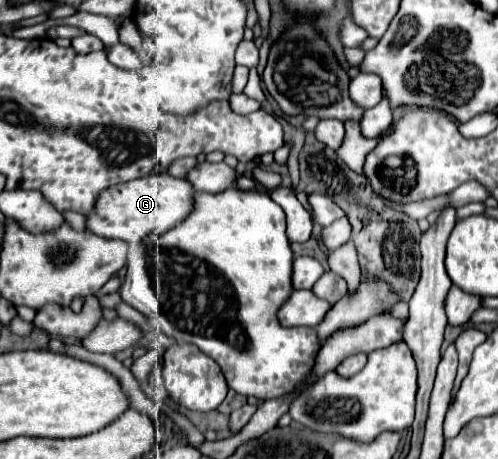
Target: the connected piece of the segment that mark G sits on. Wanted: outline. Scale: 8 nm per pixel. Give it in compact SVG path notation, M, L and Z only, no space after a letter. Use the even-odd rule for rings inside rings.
M149 174L135 178L133 182L123 182L119 186L109 186L103 190L89 214L85 214L85 224L93 234L103 238L121 238L125 242L139 242L147 234L165 232L189 216L193 204L193 186L185 178L173 178L167 174Z

